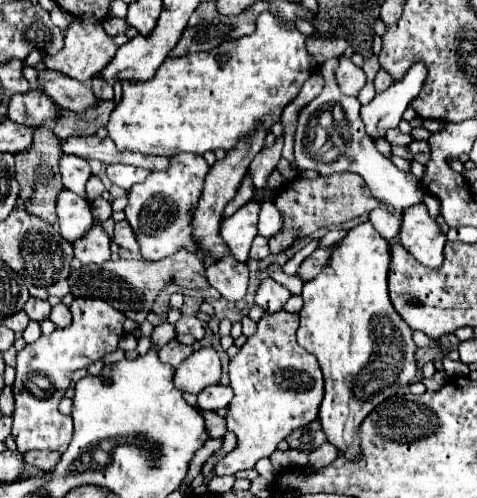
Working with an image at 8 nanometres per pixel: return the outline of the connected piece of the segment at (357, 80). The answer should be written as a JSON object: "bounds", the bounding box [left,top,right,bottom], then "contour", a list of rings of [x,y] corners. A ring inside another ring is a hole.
{"bounds":[337,58,367,96],"contour":[[[339,58],[339,68],[337,68],[337,82],[343,94],[349,96],[359,96],[361,88],[367,82],[367,76],[361,68],[357,68],[349,58]]]}

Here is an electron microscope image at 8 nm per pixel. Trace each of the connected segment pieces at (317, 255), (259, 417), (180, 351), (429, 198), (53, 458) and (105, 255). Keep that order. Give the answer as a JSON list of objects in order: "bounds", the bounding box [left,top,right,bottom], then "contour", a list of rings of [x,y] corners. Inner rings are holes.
[{"bounds":[297,244,335,280],"contour":[[[335,244],[329,246],[329,248],[317,248],[309,258],[303,260],[303,264],[299,266],[297,274],[299,274],[303,280],[311,280],[311,278],[315,278],[315,276],[323,270],[323,266],[327,264],[327,260],[329,260],[333,248],[335,248]]]},{"bounds":[215,312,323,474],"contour":[[[277,312],[277,314],[263,314],[259,328],[253,336],[247,338],[247,342],[239,348],[237,356],[229,364],[229,380],[233,388],[233,400],[229,404],[229,414],[225,416],[227,428],[235,432],[237,436],[237,448],[229,452],[217,466],[215,474],[235,474],[239,470],[249,470],[257,464],[261,458],[269,458],[281,440],[285,440],[293,430],[307,426],[309,422],[317,420],[319,414],[319,402],[323,400],[323,374],[319,370],[317,358],[313,354],[307,354],[307,350],[297,346],[295,332],[299,328],[299,316],[295,312]]]},{"bounds":[159,340,193,368],"contour":[[[173,340],[173,342],[169,342],[167,346],[161,348],[159,358],[161,358],[161,362],[171,364],[173,368],[177,368],[177,366],[179,366],[191,352],[193,352],[193,346],[185,346],[185,344]]]},{"bounds":[423,193,441,219],"contour":[[[425,193],[423,203],[426,205],[430,216],[434,219],[441,214],[441,205],[437,197],[432,194]]]},{"bounds":[23,450,61,472],"contour":[[[31,450],[31,452],[25,452],[23,458],[25,458],[25,464],[29,464],[41,472],[49,472],[55,468],[61,454],[53,452],[53,450]]]},{"bounds":[73,222,111,264],"contour":[[[97,222],[85,238],[77,240],[73,244],[75,248],[75,258],[81,264],[103,264],[111,258],[111,238],[107,236],[107,232],[101,228],[101,224]]]}]

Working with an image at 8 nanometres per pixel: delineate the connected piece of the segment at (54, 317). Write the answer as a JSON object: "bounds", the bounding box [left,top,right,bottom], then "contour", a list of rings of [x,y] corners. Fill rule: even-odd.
{"bounds":[49,304,71,328],"contour":[[[57,304],[57,306],[51,308],[49,320],[51,320],[57,328],[65,328],[65,326],[71,324],[71,312],[69,312],[69,308],[67,308],[65,304]]]}

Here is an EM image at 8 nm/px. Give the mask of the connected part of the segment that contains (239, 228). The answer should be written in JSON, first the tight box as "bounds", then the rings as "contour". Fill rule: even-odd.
{"bounds":[221,200,259,262],"contour":[[[251,200],[243,208],[239,208],[233,216],[221,222],[221,238],[231,248],[231,254],[239,262],[247,262],[249,248],[253,238],[257,236],[257,216],[259,216],[259,202]]]}

